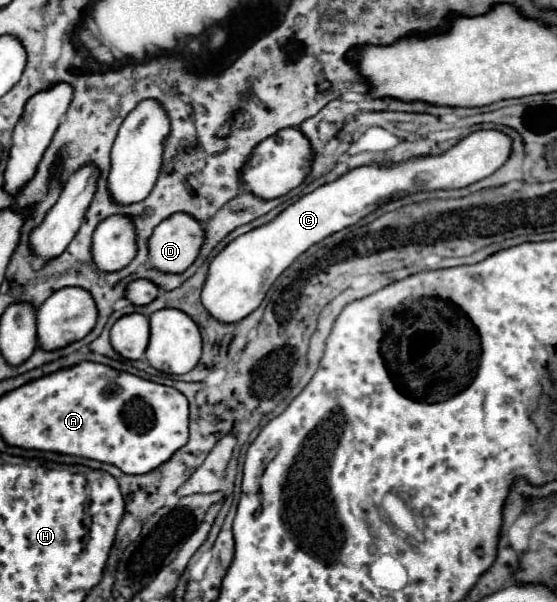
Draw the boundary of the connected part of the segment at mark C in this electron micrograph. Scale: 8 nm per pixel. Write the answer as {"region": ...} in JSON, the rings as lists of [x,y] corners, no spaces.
{"region":[[[477,130],[459,140],[449,150],[435,156],[417,156],[391,166],[353,168],[341,178],[323,184],[311,194],[299,198],[273,222],[229,242],[209,264],[207,278],[201,290],[201,302],[217,322],[235,324],[249,316],[255,308],[259,308],[267,290],[279,278],[279,274],[313,244],[347,226],[357,224],[389,200],[397,200],[415,192],[465,188],[477,180],[483,180],[491,176],[499,166],[503,166],[509,154],[509,136],[499,130]]]}

